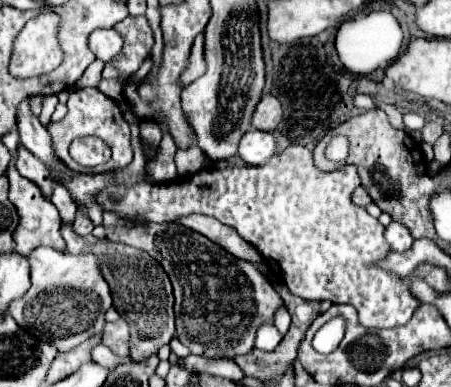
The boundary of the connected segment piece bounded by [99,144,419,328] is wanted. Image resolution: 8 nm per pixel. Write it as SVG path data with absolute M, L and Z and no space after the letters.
M291 144L289 148L285 148L285 152L281 154L275 154L267 164L263 166L235 166L235 164L229 164L227 168L223 170L203 170L203 172L197 172L197 178L205 178L205 184L203 180L183 180L183 184L139 184L139 188L113 188L111 192L103 192L103 200L99 200L99 204L103 204L103 210L113 210L117 214L121 214L121 218L125 220L145 220L145 222L175 222L179 220L179 216L189 216L189 214L205 214L205 216L213 216L217 218L219 222L231 226L237 230L237 234L247 240L249 244L253 244L259 254L269 260L271 268L275 274L283 276L285 278L285 284L289 286L289 290L295 294L295 296L301 296L303 300L331 300L335 304L353 304L359 312L359 322L367 328L393 328L393 326L403 326L409 322L409 318L413 316L415 308L419 306L419 300L415 300L411 294L409 294L409 282L407 280L399 280L387 272L379 272L379 268L369 268L371 262L375 260L381 260L383 256L387 256L389 248L387 248L387 242L383 240L383 226L377 222L377 218L371 218L363 208L351 204L351 194L353 190L359 186L359 176L355 172L355 166L341 166L337 168L335 172L331 174L323 174L319 172L315 166L313 166L313 158L311 158L311 152L301 146L301 144Z

